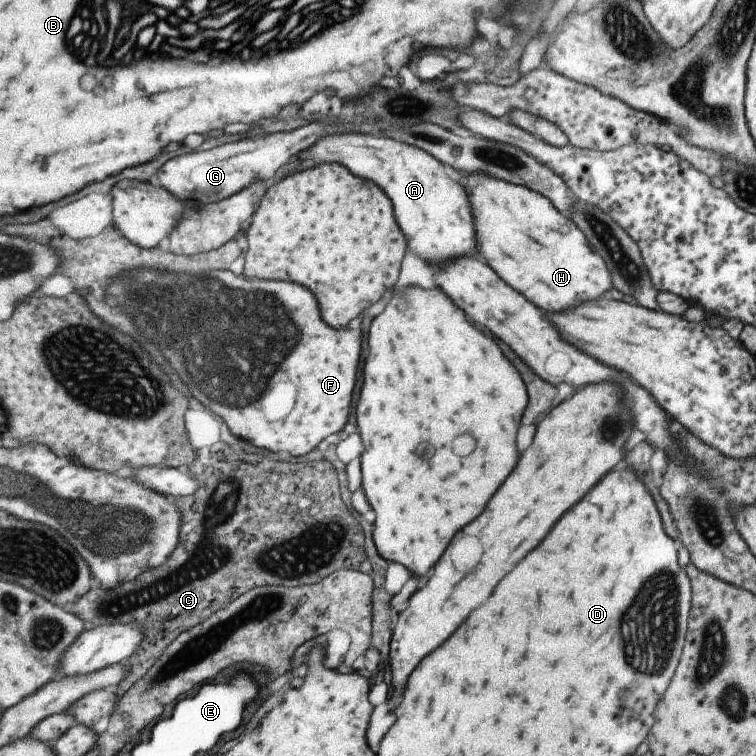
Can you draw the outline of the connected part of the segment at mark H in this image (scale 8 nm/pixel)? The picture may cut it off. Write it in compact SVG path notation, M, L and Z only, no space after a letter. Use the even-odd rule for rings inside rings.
M485 171L463 173L460 180L465 194L469 196L469 206L473 208L473 234L477 234L477 252L507 286L513 286L513 290L525 294L525 298L529 298L529 302L533 302L537 308L545 312L559 312L583 300L607 296L607 292L613 290L612 277L603 259L591 248L571 218L559 212L545 197L527 187L493 178Z

